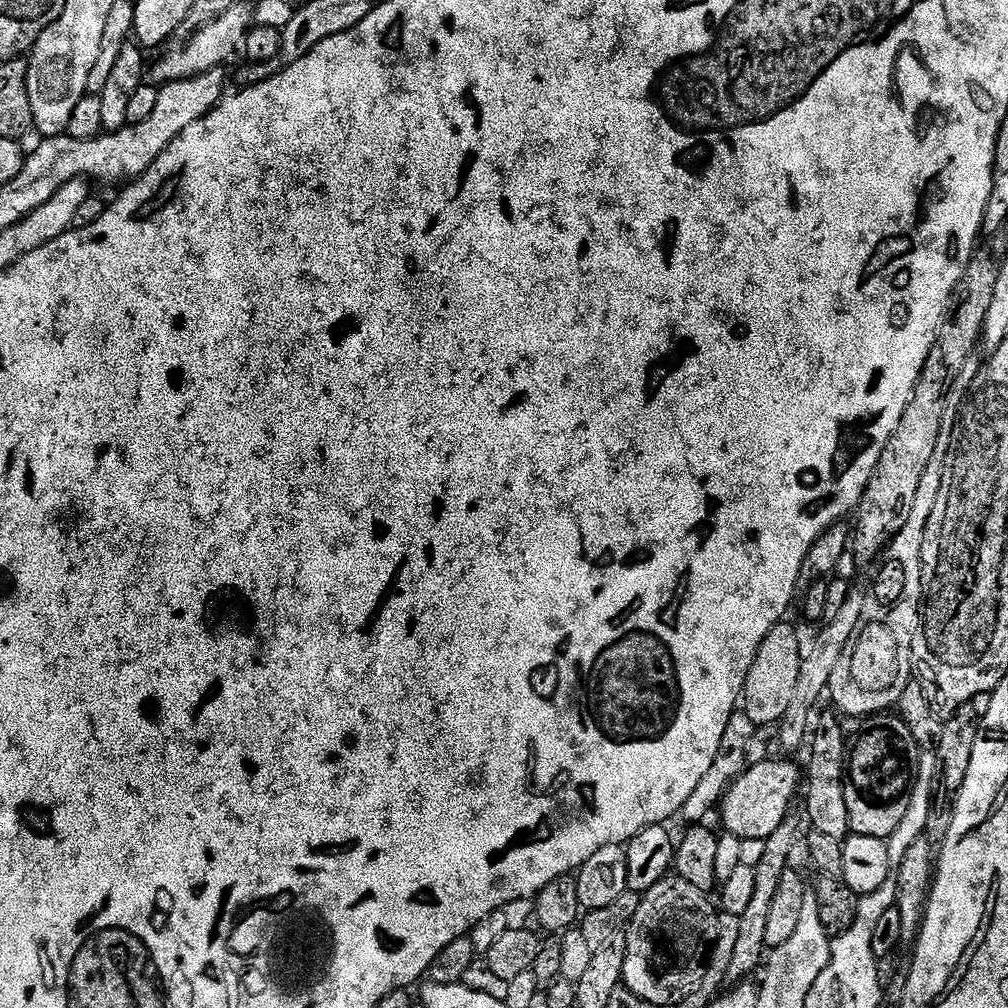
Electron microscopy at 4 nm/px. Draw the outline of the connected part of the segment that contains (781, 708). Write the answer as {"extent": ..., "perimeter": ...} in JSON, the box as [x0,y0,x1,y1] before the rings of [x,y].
{"extent":[742,622,802,725],"perimeter":[[[781,622],[766,634],[758,654],[754,658],[754,666],[750,666],[750,674],[746,674],[744,683],[744,695],[742,697],[742,710],[750,718],[750,722],[756,725],[777,724],[786,714],[786,709],[790,707],[790,701],[794,698],[794,690],[797,689],[798,670],[802,659],[802,648],[800,652],[800,636],[788,625],[788,622]]]}

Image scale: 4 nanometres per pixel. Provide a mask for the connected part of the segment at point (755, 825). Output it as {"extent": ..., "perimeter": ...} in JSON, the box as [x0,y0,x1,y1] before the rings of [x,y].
{"extent":[719,758,802,840],"perimeter":[[[769,758],[744,769],[739,778],[728,787],[719,805],[723,831],[739,840],[762,840],[770,838],[784,820],[789,819],[792,799],[802,788],[802,768],[788,760]]]}

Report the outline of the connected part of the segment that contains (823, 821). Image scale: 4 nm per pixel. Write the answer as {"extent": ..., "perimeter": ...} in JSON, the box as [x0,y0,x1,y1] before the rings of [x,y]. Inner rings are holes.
{"extent":[806,716,852,842],"perimeter":[[[824,716],[814,724],[810,736],[812,757],[806,764],[806,792],[808,788],[808,820],[811,831],[826,834],[826,838],[834,838],[841,842],[848,839],[852,832],[850,826],[850,810],[846,810],[846,757],[850,752],[850,744],[844,741],[844,728],[832,716]]]}

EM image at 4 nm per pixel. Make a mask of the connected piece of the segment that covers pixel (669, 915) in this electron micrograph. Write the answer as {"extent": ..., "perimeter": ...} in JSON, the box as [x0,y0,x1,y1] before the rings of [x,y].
{"extent":[622,874,721,1006],"perimeter":[[[669,874],[664,877],[662,882],[658,882],[653,886],[649,892],[643,893],[640,898],[640,905],[638,910],[634,914],[632,923],[628,925],[626,929],[626,943],[628,949],[626,950],[626,958],[624,959],[624,979],[622,981],[623,987],[626,987],[632,991],[639,1000],[645,1000],[650,1006],[656,1006],[656,1004],[676,1004],[688,999],[693,992],[698,991],[702,986],[702,982],[706,978],[708,973],[708,962],[712,955],[712,949],[715,948],[718,938],[720,937],[720,918],[721,913],[718,911],[717,905],[708,901],[709,897],[703,892],[699,892],[694,886],[690,886],[690,882],[686,882],[675,874]]]}

